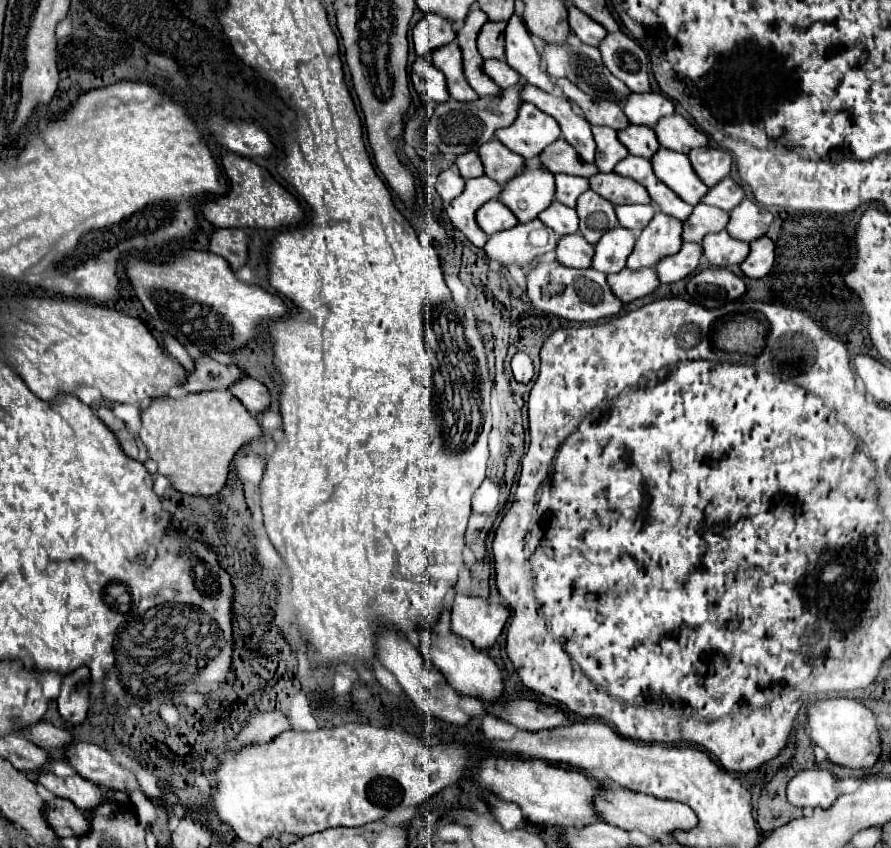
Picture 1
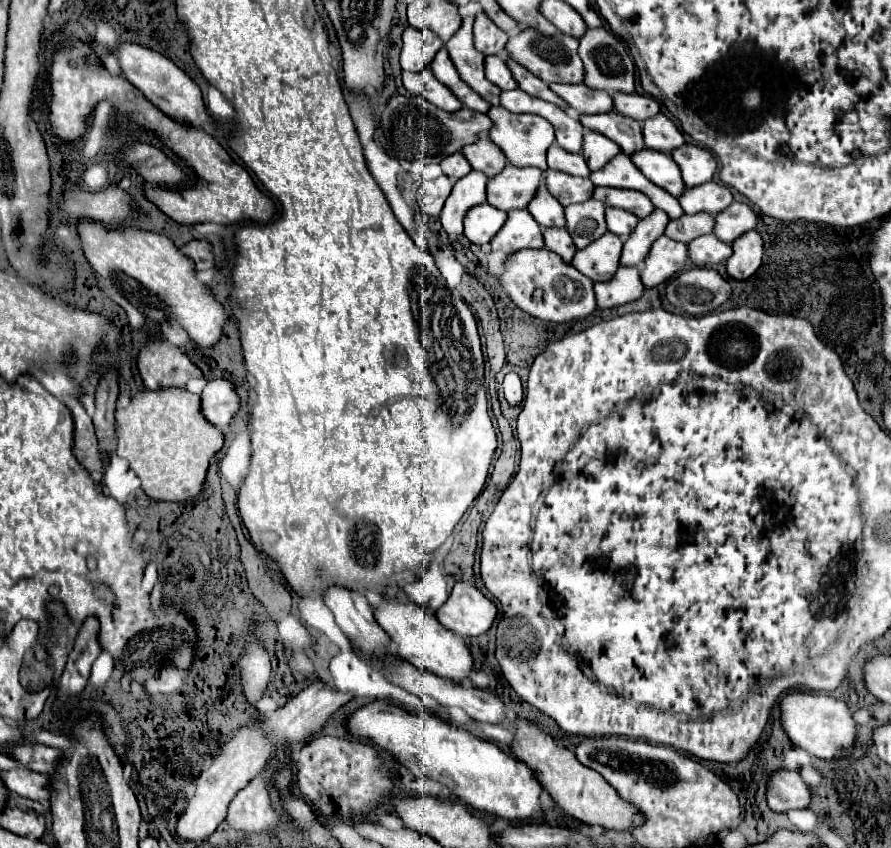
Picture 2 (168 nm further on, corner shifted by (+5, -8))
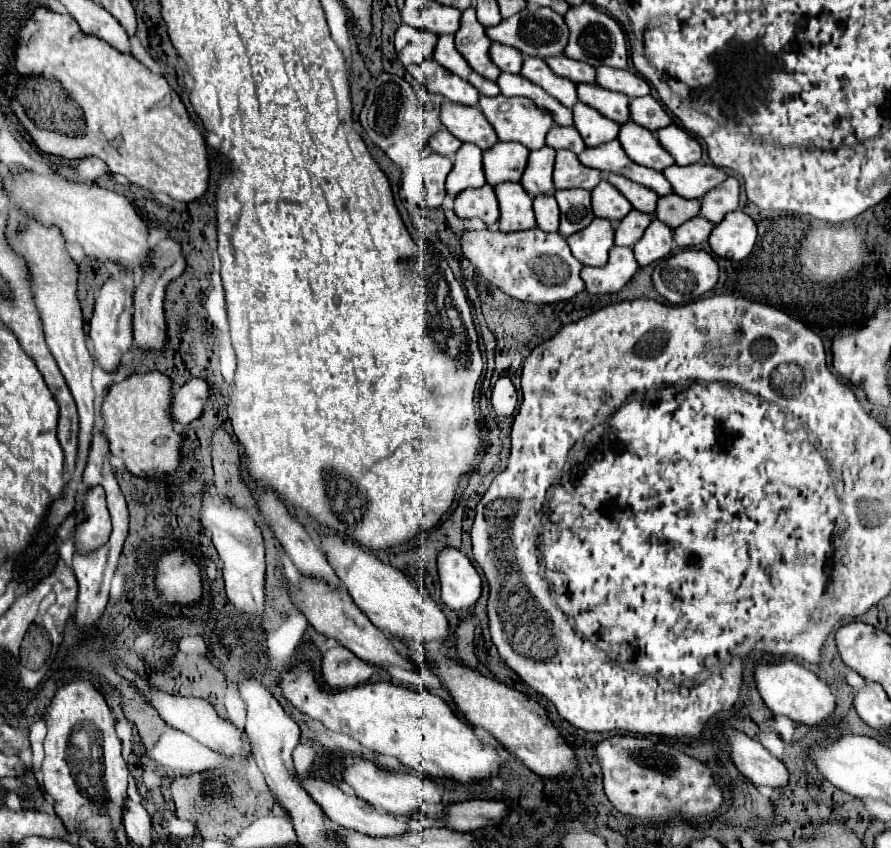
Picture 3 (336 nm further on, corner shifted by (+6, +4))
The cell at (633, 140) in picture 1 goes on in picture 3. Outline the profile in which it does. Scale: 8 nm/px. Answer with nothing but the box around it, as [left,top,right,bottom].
[578,85,630,125]

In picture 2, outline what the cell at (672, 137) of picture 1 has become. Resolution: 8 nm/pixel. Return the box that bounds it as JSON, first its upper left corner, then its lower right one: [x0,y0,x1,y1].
[643,113,685,153]

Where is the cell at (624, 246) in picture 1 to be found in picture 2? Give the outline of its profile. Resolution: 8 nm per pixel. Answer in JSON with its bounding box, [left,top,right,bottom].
[571,231,621,281]

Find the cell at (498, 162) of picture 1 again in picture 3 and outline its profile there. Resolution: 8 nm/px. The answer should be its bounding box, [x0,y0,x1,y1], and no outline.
[440,103,498,151]

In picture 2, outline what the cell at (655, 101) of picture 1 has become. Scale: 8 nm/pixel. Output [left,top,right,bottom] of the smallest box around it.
[613,93,659,121]

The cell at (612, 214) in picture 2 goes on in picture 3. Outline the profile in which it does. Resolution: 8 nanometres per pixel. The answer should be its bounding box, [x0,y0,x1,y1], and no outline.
[592,179,632,221]

